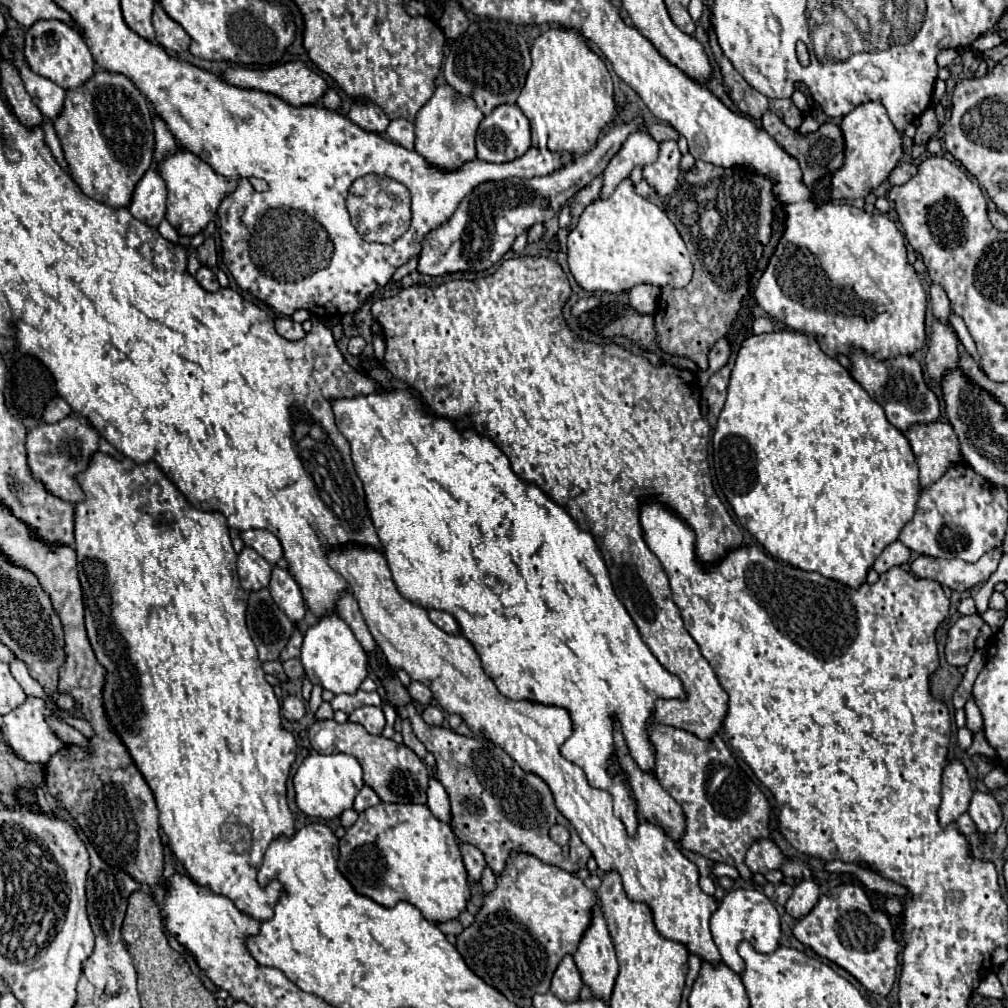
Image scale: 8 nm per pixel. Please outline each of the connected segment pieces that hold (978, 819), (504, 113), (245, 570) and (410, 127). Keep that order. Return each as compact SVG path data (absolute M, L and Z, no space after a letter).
M974 792L968 814L978 826L978 832L990 834L996 832L996 828L1002 824L1002 808L998 800L990 792Z
M502 104L488 114L476 134L478 160L502 164L524 156L530 148L530 124L516 104Z
M244 548L238 556L238 576L246 592L258 592L262 588L268 588L270 572L272 566L252 548Z
M402 118L392 120L386 134L394 144L398 144L406 150L414 148L414 124L410 124L408 120L402 120Z

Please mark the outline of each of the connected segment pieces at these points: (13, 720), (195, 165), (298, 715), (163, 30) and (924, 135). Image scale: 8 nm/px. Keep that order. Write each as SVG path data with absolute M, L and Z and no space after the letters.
M28 696L24 700L24 704L20 704L18 708L14 708L11 712L8 712L4 716L4 722L2 722L2 736L4 740L8 742L8 746L26 762L36 762L36 764L46 764L58 750L64 748L64 742L54 734L54 730L48 726L46 718L48 716L54 716L54 718L60 718L62 712L66 714L74 714L72 710L62 710L58 704L54 706L48 706L48 698L36 698L36 696Z
M180 148L178 154L158 164L158 174L164 178L168 188L166 220L172 224L172 228L176 228L180 236L200 234L206 228L206 224L216 216L220 200L228 190L228 184L224 182L224 178L218 176L206 162L202 162L198 156L194 156L184 148Z
M288 696L288 698L282 702L282 714L284 714L284 718L290 720L290 722L302 720L304 714L306 714L304 700L298 698L298 696Z
M160 2L154 4L154 12L152 12L152 24L156 30L156 42L172 52L186 52L190 46L190 36L182 30L182 26L178 22L174 22L164 8L160 6Z
M928 108L928 110L922 114L920 126L918 126L916 136L914 136L914 142L916 142L916 144L926 144L932 136L936 136L938 124L936 124L936 120L934 120L932 116L934 116L934 110L932 110L932 108Z

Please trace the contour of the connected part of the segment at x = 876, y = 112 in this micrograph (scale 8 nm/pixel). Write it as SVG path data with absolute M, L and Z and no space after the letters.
M880 102L860 104L842 118L840 128L846 136L846 164L842 166L842 172L834 172L832 176L832 198L864 198L888 180L890 172L898 166L902 158L902 134L896 130Z

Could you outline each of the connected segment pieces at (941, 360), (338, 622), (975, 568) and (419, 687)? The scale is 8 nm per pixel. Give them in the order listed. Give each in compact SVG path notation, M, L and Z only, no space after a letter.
M938 318L932 320L928 336L928 350L926 350L926 368L928 374L940 382L942 374L948 368L954 368L958 362L958 336L954 328L948 322L942 322Z
M338 614L324 616L306 632L300 660L308 680L314 686L322 686L324 690L330 690L334 694L354 694L368 676L368 656L362 650L360 642L354 638L350 626Z
M1000 548L986 552L986 556L982 556L976 564L966 564L962 560L942 560L942 558L920 556L912 562L912 572L918 578L936 580L948 586L950 590L966 592L972 586L986 582L990 574L998 568L1000 558L1002 558Z
M412 682L410 686L408 686L408 694L410 694L410 698L414 700L414 702L418 702L418 704L422 704L422 706L428 706L430 702L432 702L432 692L430 692L430 688L426 688L424 684L420 684L420 682Z

